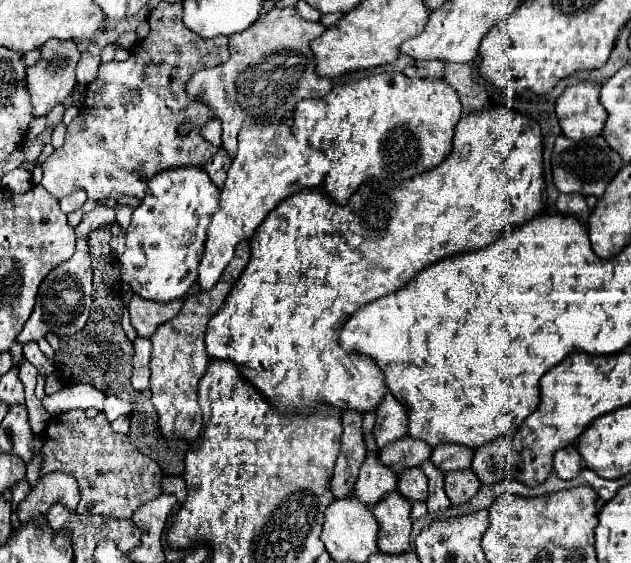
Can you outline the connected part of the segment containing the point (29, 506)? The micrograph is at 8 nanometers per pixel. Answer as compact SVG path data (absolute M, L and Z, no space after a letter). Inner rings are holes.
M51 472L41 476L27 498L19 504L19 520L27 522L39 514L45 514L55 502L61 502L71 510L77 508L79 486L73 474Z

